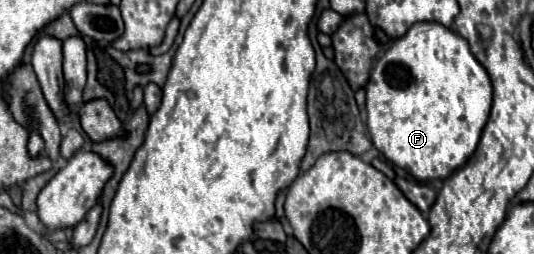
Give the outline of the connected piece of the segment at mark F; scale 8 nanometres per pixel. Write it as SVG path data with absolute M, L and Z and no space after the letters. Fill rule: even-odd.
M415 23L401 39L397 39L373 65L371 75L369 75L369 83L367 83L367 129L371 127L371 141L373 145L387 157L387 161L391 161L395 167L407 171L409 175L417 177L417 179L447 179L455 169L459 169L461 165L465 165L469 161L469 157L475 153L475 147L479 143L481 131L487 123L489 117L489 109L491 109L491 97L493 97L493 89L491 89L491 79L487 75L487 71L483 69L483 65L473 57L473 53L469 51L467 41L453 33L451 29L447 29L441 23Z

